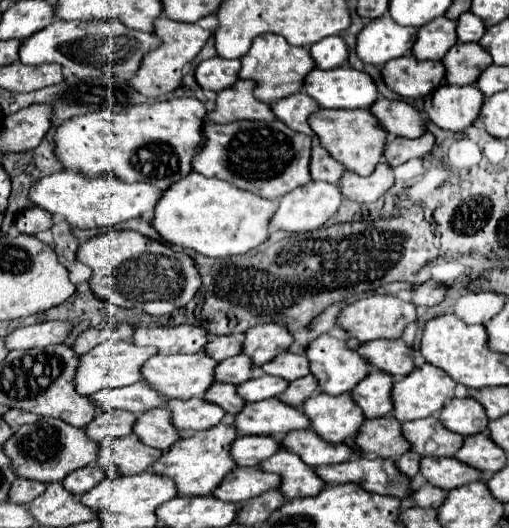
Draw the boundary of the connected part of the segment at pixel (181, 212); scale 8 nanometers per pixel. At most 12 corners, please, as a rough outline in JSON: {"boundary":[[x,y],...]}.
{"boundary":[[191,172],[153,228],[209,258],[245,254],[277,202]]}

